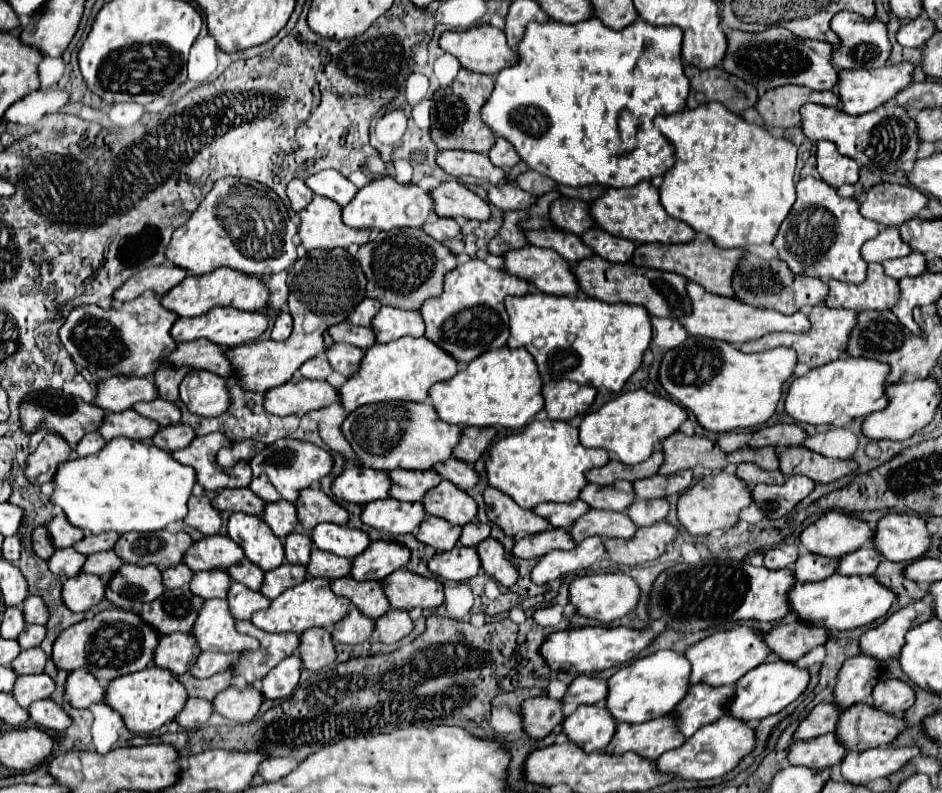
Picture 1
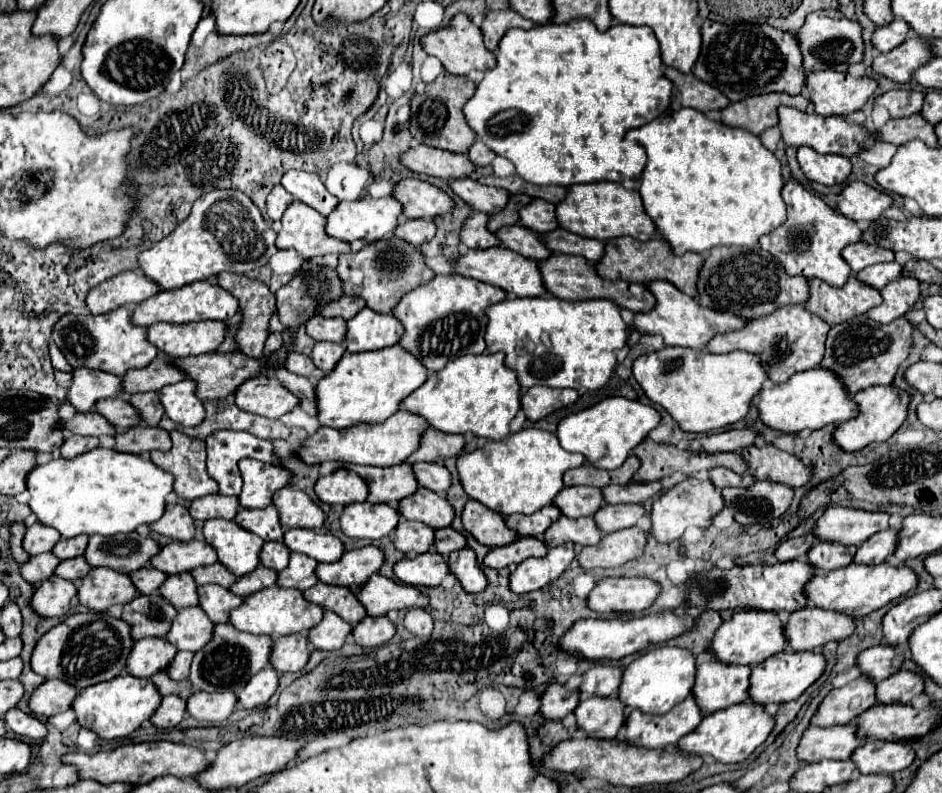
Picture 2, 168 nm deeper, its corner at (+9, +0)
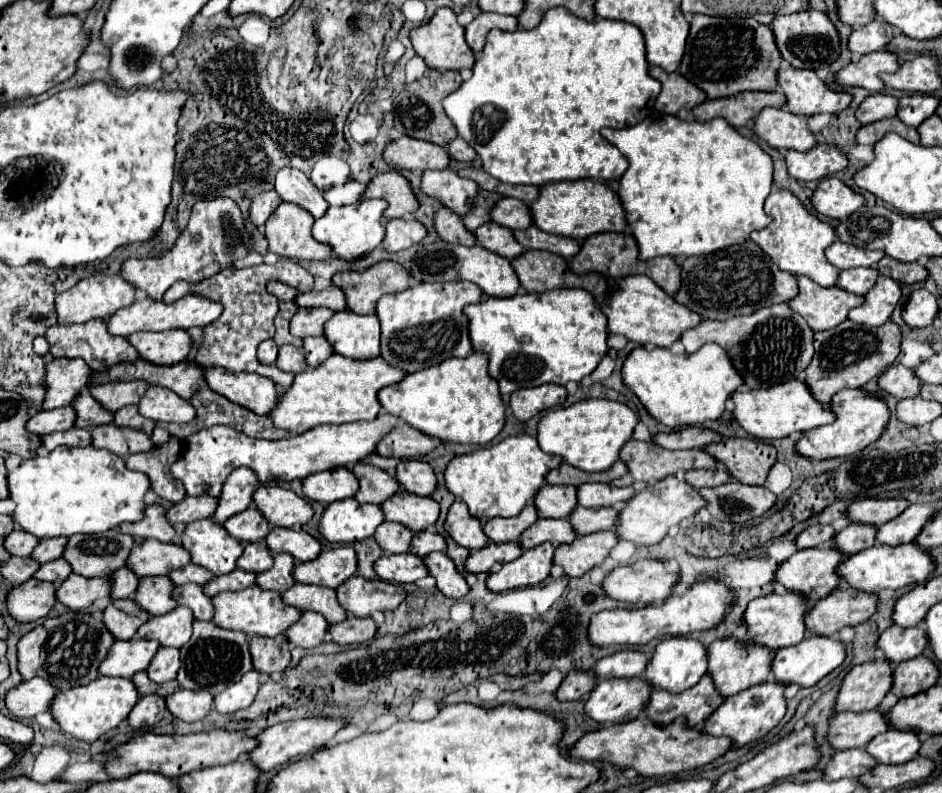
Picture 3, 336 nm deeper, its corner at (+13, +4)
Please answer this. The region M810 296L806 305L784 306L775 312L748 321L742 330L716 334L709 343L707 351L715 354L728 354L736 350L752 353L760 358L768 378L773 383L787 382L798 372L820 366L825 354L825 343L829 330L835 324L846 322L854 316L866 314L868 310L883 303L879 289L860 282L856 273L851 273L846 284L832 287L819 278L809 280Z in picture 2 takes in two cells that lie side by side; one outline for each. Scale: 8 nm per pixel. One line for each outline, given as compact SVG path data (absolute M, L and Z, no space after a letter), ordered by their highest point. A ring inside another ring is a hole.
M851 273L846 284L832 287L819 278L809 280L810 296L806 310L819 316L828 325L835 326L883 303L879 289L860 282L856 273Z
M791 304L762 318L748 321L742 330L716 334L707 343L706 350L715 354L728 354L736 350L752 353L760 358L768 378L773 383L780 384L787 382L798 372L820 366L829 330L831 325L806 310L806 305Z

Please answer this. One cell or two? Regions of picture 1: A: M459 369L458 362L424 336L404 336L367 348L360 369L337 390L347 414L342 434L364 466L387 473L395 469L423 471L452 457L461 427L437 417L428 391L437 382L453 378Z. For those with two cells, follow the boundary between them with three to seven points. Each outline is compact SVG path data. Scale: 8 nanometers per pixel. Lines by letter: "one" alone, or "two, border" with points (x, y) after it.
A: two, border (427, 400), (420, 402), (395, 400), (366, 404), (354, 409), (347, 415)

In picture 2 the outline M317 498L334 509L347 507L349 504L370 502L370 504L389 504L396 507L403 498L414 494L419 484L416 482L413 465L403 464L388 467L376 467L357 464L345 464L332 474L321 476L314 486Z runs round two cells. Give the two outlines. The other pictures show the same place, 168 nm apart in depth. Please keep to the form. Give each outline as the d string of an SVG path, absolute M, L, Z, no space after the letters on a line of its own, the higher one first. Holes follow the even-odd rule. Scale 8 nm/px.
M407 461L388 467L353 463L345 464L345 467L364 478L368 487L366 502L370 502L370 504L389 504L396 507L399 501L408 498L419 488L413 465Z
M345 465L332 474L321 476L314 486L317 498L334 509L367 501L368 487L364 478L346 469Z

